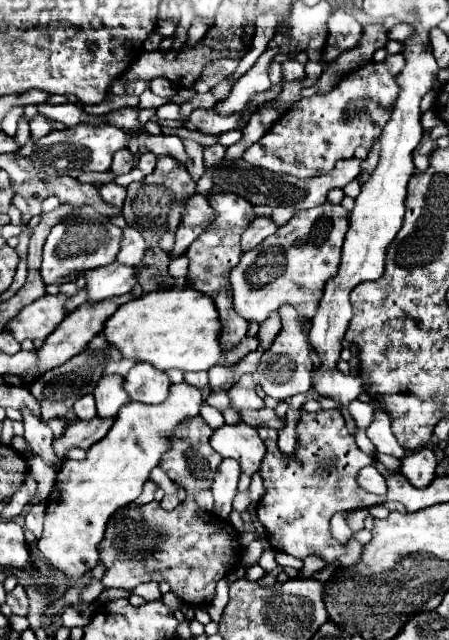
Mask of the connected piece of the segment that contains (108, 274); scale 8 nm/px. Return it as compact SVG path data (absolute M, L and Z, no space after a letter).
M118 261L106 267L98 267L94 271L86 271L84 277L86 277L86 289L88 289L86 303L98 303L110 297L130 293L136 285L136 269L126 267Z

